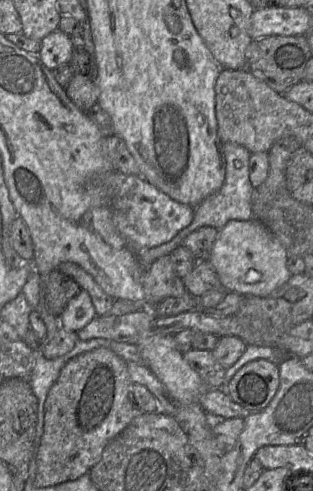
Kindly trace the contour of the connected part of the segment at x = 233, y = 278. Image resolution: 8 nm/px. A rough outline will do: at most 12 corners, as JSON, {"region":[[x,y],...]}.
{"region":[[230,220],[208,262],[225,291],[265,297],[292,276],[260,221]]}

